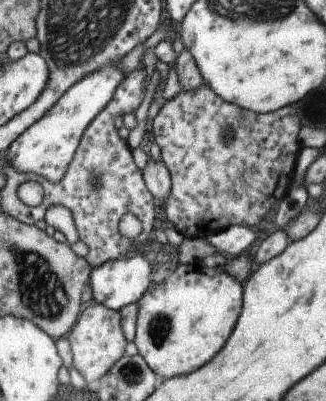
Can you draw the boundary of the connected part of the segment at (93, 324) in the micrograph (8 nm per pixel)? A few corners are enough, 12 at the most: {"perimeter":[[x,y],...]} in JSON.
{"perimeter":[[90,302],[67,337],[74,366],[102,380],[128,352],[124,316]]}

